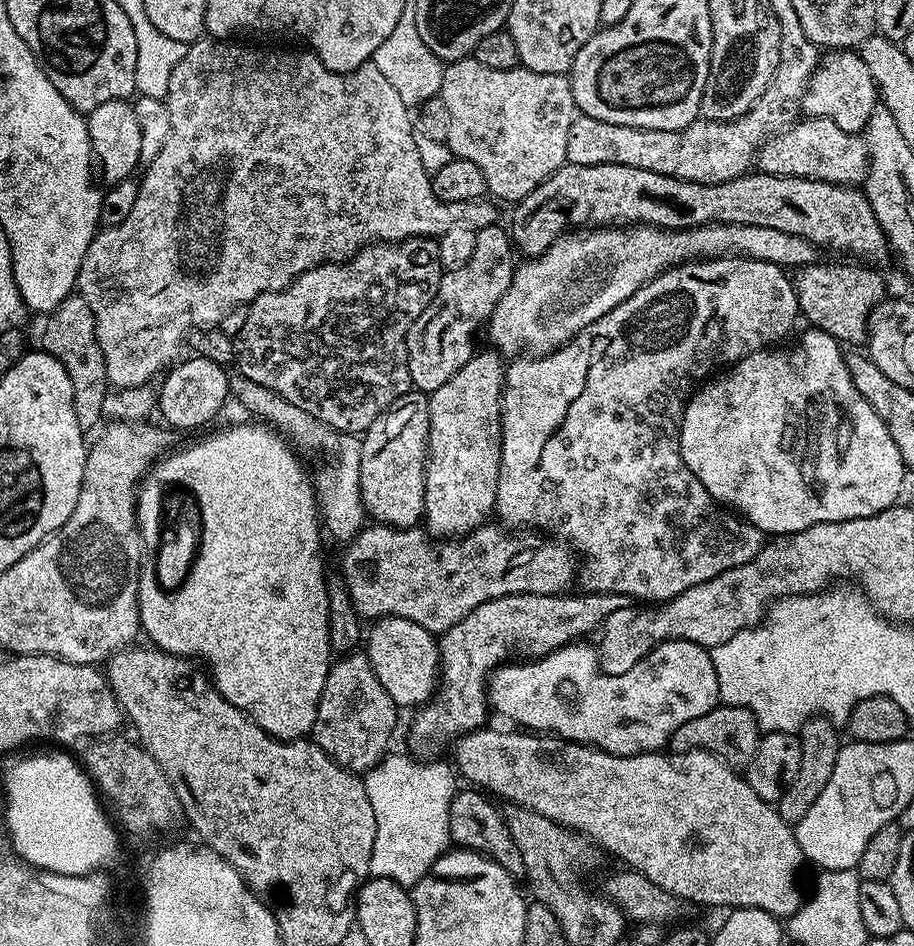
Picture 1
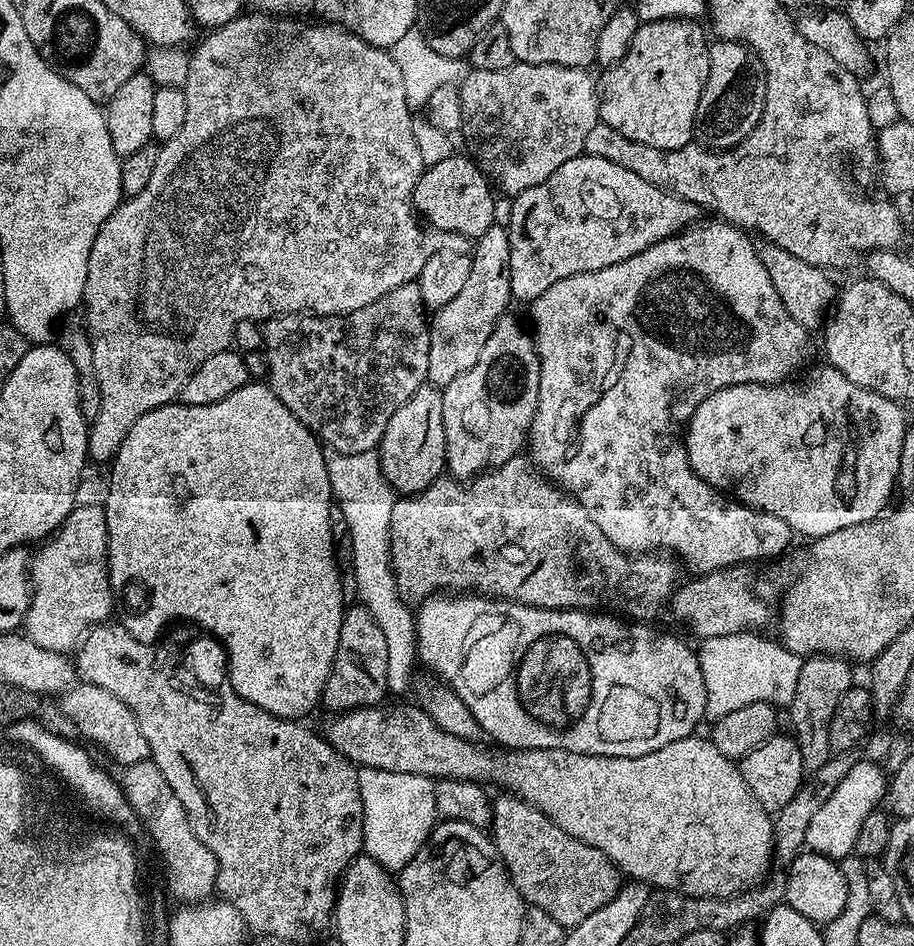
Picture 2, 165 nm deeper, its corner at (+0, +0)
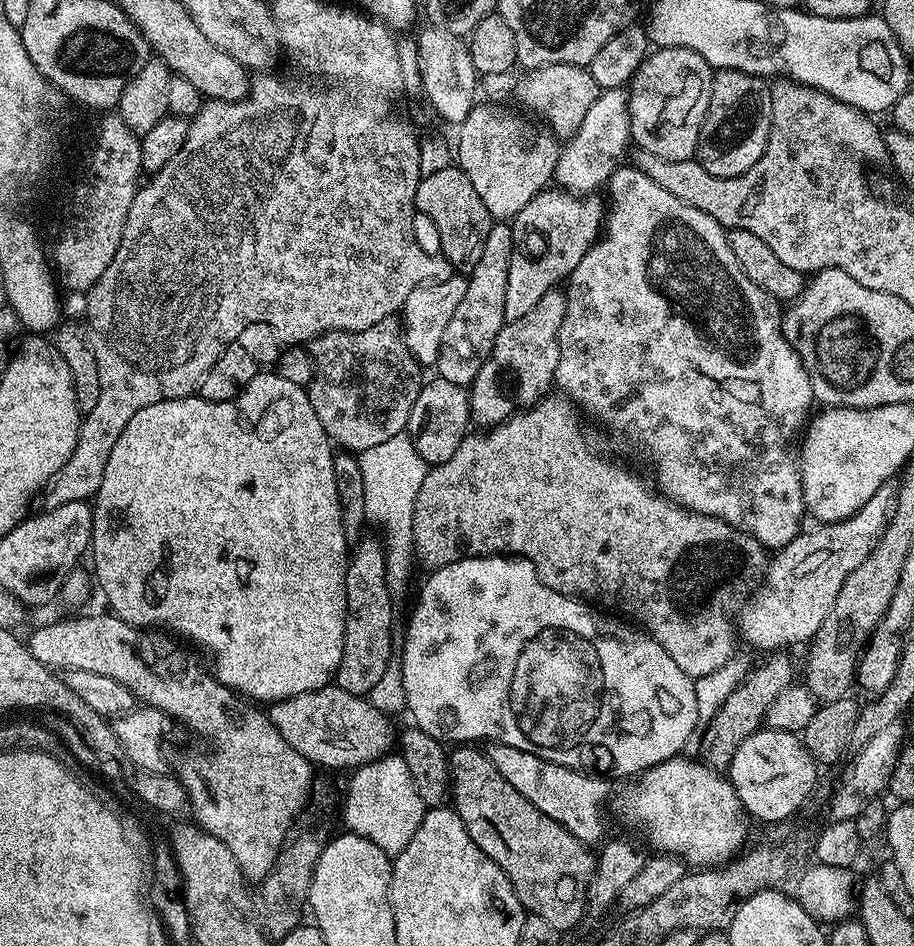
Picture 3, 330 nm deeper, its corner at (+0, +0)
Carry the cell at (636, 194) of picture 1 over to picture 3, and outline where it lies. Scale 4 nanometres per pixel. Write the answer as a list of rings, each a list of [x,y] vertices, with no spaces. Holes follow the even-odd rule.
[[[563,190],[539,192],[518,214],[513,216],[512,253],[510,274],[506,274],[505,321],[522,318],[542,298],[542,294],[553,291],[559,282],[567,281],[582,262],[586,250],[600,239],[602,225],[606,219],[606,204],[599,195],[569,194]]]

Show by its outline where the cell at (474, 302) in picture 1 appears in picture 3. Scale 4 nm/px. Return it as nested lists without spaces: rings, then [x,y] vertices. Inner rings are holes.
[[[508,222],[493,223],[490,234],[486,234],[486,246],[482,246],[482,258],[478,258],[478,266],[467,277],[468,285],[462,302],[458,302],[458,310],[454,310],[454,318],[446,326],[446,334],[442,338],[442,350],[438,354],[434,368],[438,370],[439,379],[454,382],[461,386],[471,386],[478,370],[486,362],[490,350],[500,333],[500,327],[506,323],[506,274],[510,274],[510,254],[512,253],[512,226]]]

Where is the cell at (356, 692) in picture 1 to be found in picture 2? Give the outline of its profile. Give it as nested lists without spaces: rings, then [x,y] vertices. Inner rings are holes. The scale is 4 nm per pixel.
[[[348,606],[344,610],[342,630],[338,634],[338,650],[334,654],[334,666],[330,670],[330,678],[324,687],[322,697],[323,707],[329,708],[329,713],[339,714],[349,712],[355,708],[374,708],[381,703],[383,696],[389,695],[386,682],[386,638],[382,635],[382,629],[378,622],[370,615],[370,610],[363,606]]]

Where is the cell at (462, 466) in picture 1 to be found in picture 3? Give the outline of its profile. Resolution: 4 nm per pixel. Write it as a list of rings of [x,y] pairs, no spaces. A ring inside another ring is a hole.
[[[553,290],[542,294],[542,298],[534,302],[534,306],[527,314],[522,314],[522,318],[509,320],[500,327],[498,338],[468,392],[471,419],[480,423],[477,425],[500,424],[518,410],[529,408],[549,395],[558,370],[560,319],[565,312],[564,292]]]

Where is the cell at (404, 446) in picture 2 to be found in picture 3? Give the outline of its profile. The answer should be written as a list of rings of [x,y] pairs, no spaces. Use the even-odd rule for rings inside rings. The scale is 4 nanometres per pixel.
[[[439,378],[425,383],[420,389],[418,398],[414,402],[414,410],[410,410],[407,435],[411,436],[418,454],[429,464],[446,462],[458,450],[469,431],[472,407],[468,404],[468,392],[461,385],[446,382]]]

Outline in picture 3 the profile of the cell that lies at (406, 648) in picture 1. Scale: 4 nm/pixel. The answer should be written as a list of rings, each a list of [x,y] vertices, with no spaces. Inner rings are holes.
[[[489,743],[486,751],[498,774],[502,774],[502,778],[506,778],[506,782],[526,798],[526,802],[538,806],[546,818],[554,818],[554,822],[566,826],[574,838],[586,845],[596,846],[605,839],[604,807],[608,804],[609,781],[603,775],[558,766],[546,758],[538,758],[538,754],[526,754],[526,750],[505,744]]]

